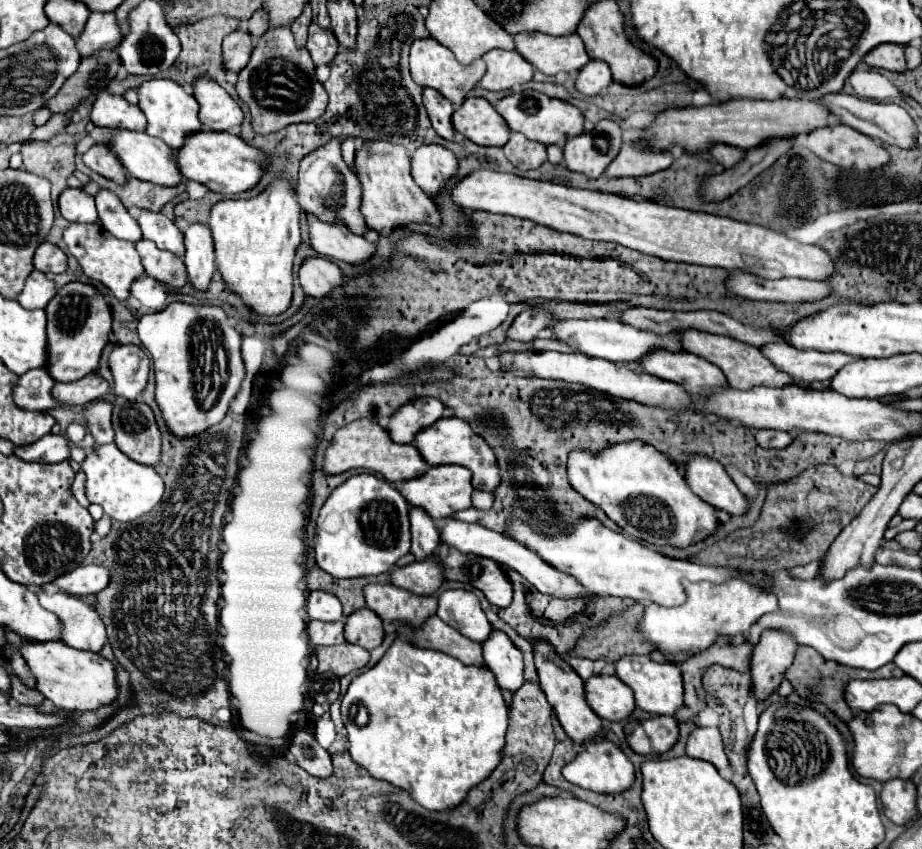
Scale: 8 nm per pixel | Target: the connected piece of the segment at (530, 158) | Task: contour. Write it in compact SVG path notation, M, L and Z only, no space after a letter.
M512 134L504 146L504 154L520 170L538 168L546 162L546 146L528 140L524 134Z

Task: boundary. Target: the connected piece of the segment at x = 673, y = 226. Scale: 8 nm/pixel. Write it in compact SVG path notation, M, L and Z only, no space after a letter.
M474 170L456 180L456 184L450 188L450 198L464 210L486 210L528 218L536 224L560 232L572 232L582 238L618 242L626 248L658 256L662 260L746 270L762 278L794 276L806 280L826 280L832 274L832 260L818 246L788 240L786 236L756 224L744 224L706 212L662 206L648 200L632 200L606 192L570 188L564 184L530 180L494 170Z

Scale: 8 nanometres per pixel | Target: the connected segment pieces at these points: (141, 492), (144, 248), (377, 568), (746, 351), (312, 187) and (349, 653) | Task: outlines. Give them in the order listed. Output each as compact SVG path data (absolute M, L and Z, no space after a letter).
M116 444L96 446L86 460L82 462L82 470L86 472L86 496L90 502L100 504L104 512L116 522L132 522L142 518L162 500L162 476L154 470L154 466L144 466L128 456L124 456Z
M138 240L136 250L138 250L138 254L142 258L142 266L150 278L160 280L172 288L180 288L186 284L186 280L188 280L186 268L180 260L176 260L176 256L172 252L156 248L156 244L152 244L150 240Z
M362 472L348 478L332 492L332 496L328 496L320 510L314 536L316 562L324 572L332 574L334 578L378 576L382 572L388 572L396 564L396 560L408 550L416 556L416 560L424 560L426 556L432 556L436 552L438 544L438 530L426 510L420 506L408 508L404 496L390 482L370 472Z
M676 332L676 336L684 336L684 350L716 364L724 372L732 388L738 388L738 390L748 390L754 386L778 388L778 386L786 386L794 382L788 374L776 370L770 364L770 360L762 356L758 348L752 348L750 344L740 344L740 340L728 340L726 336L712 336L710 332Z
M330 138L326 144L318 146L316 150L312 150L310 154L306 154L302 158L296 192L300 196L300 206L304 208L304 212L310 212L326 222L330 222L334 218L342 218L352 232L364 234L366 222L358 210L358 206L360 206L360 182L358 182L356 174L352 174L352 170L346 166L346 162L340 154L338 138Z
M352 644L318 646L314 650L318 654L318 672L336 672L338 678L362 670L370 660L368 650Z

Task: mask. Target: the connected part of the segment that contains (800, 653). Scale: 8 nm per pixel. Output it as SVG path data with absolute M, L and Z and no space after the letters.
M800 646L796 650L794 662L786 670L786 678L792 682L794 690L802 698L806 694L814 702L824 702L844 722L850 722L852 720L852 710L844 702L844 688L846 688L846 684L850 680L854 680L854 678L862 678L862 680L870 680L870 678L902 678L902 676L904 676L904 672L900 672L900 668L896 668L894 662L892 664L886 664L884 668L878 668L876 672L868 672L868 670L860 670L860 668L844 668L844 664L836 664L834 660L824 660L824 656L820 656L814 648L808 648L808 646Z

